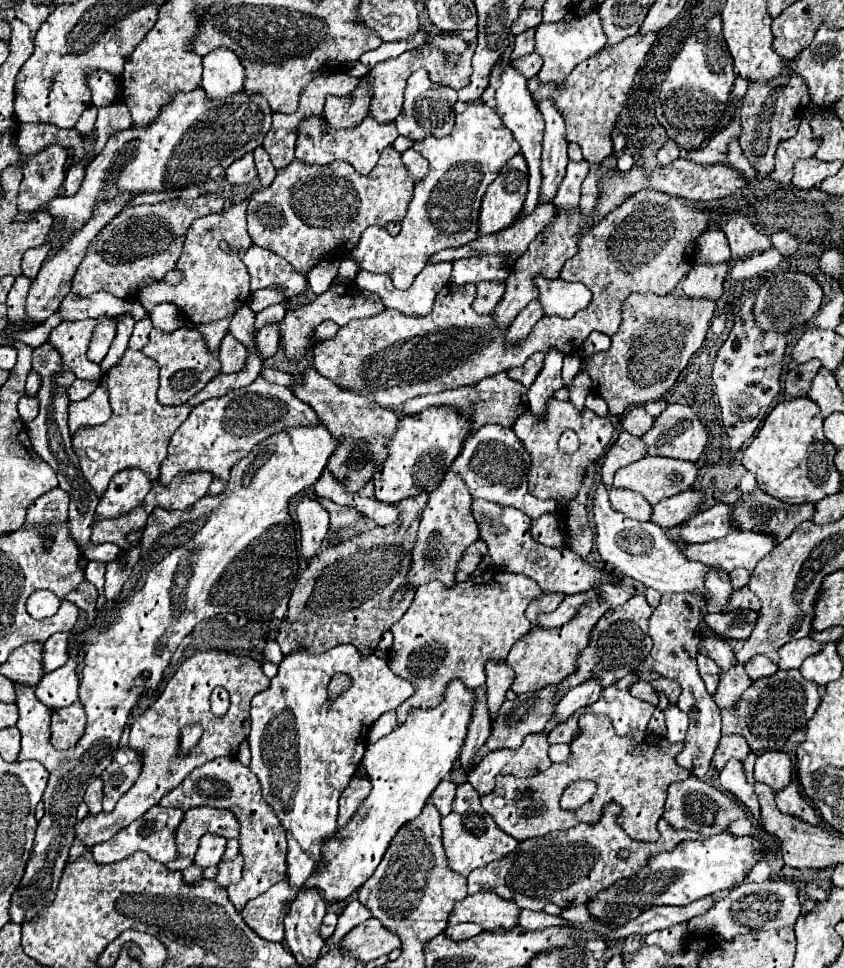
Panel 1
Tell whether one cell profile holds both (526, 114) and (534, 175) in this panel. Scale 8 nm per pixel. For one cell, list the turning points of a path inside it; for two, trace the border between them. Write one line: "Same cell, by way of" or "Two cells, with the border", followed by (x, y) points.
Same cell, by way of (528, 145)

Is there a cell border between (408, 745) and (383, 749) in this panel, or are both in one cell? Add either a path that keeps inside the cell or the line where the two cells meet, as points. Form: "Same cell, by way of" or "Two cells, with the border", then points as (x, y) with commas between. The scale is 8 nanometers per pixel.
Same cell, by way of (395, 748)

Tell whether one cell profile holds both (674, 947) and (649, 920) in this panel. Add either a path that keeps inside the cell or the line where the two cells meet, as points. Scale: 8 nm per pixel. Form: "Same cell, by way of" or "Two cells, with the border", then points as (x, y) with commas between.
Two cells, with the border (645, 937), (646, 935), (655, 931), (670, 928), (671, 926), (680, 923), (688, 923)

